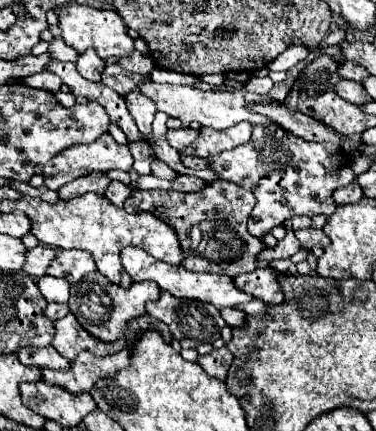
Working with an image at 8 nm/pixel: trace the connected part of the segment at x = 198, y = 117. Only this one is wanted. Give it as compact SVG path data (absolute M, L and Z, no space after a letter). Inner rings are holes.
M141 82L139 84L141 92L145 96L149 96L155 104L157 104L157 110L173 116L173 118L179 118L183 124L191 124L191 122L197 122L201 126L209 126L209 128L215 128L215 130L227 130L231 128L233 124L239 124L239 120L247 120L251 122L253 126L261 124L265 126L265 122L273 122L271 118L263 116L263 114L257 114L257 112L251 112L247 106L249 104L273 104L273 98L269 94L251 94L251 92L245 92L245 90L209 90L209 92L203 92L203 90L197 90L193 86L173 86L173 84L157 84L157 82Z

